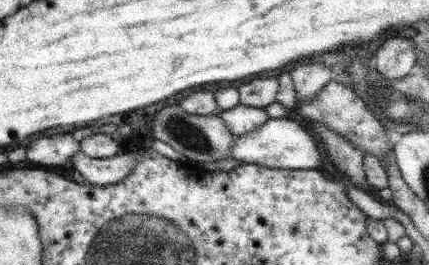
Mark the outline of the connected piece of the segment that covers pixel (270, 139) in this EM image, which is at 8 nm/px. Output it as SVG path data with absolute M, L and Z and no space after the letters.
M266 118L260 126L246 133L245 136L237 137L234 141L234 153L232 158L243 164L255 164L271 169L312 169L318 170L323 165L324 154L318 151L316 138L309 135L304 125L288 120L287 118Z

